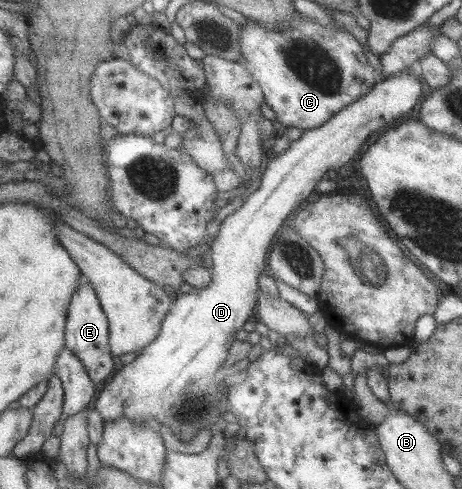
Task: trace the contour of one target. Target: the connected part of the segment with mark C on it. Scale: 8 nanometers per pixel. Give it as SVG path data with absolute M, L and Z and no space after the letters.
M301 16L293 24L287 24L285 30L267 28L255 20L248 19L241 27L241 45L245 55L245 65L250 68L255 79L259 81L265 95L266 103L276 114L280 127L298 127L310 130L329 122L339 111L346 109L351 102L367 93L375 85L375 71L365 61L359 41L344 28L321 26L307 16Z

